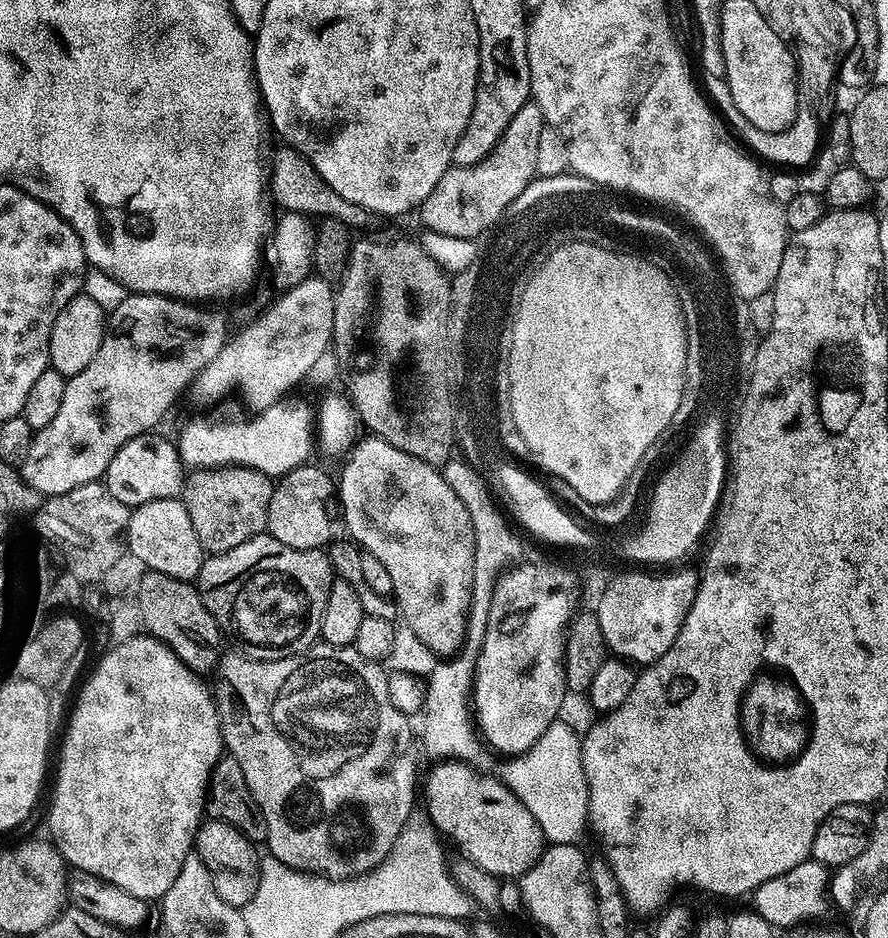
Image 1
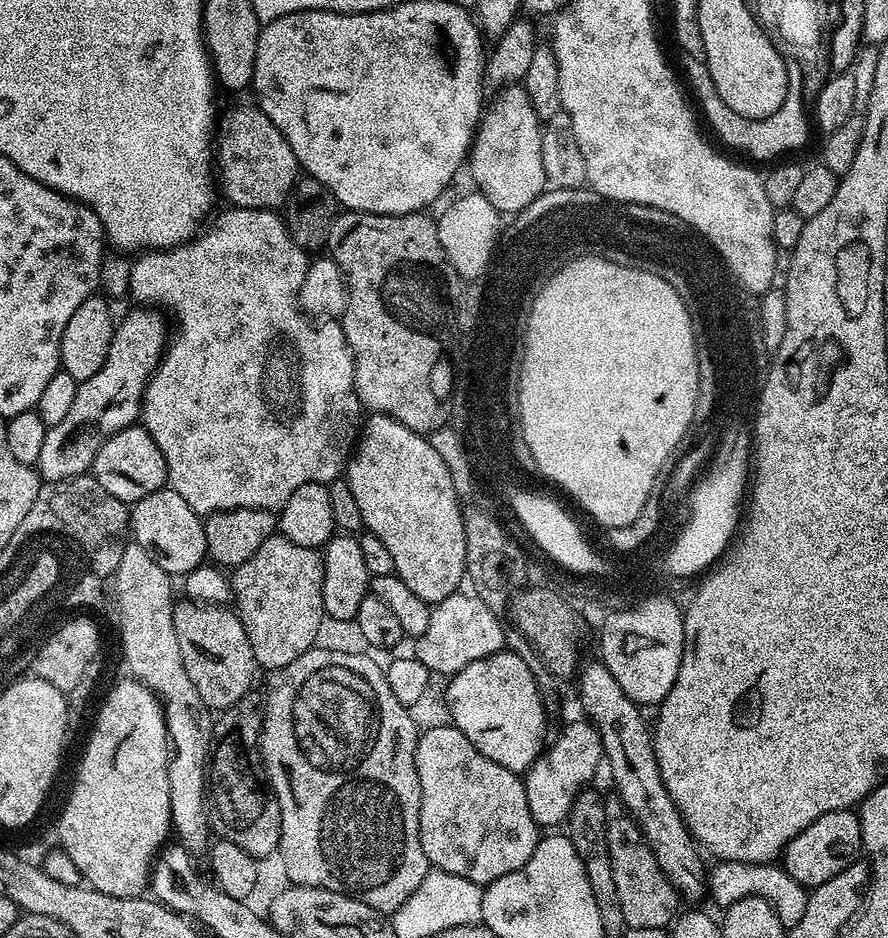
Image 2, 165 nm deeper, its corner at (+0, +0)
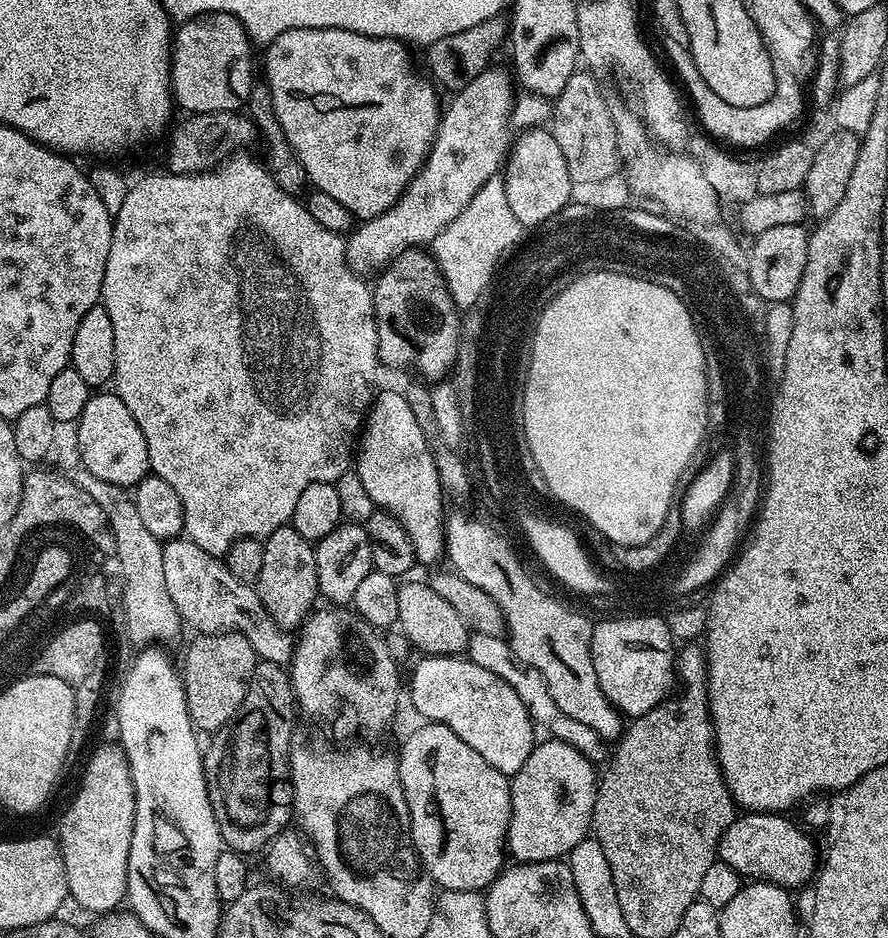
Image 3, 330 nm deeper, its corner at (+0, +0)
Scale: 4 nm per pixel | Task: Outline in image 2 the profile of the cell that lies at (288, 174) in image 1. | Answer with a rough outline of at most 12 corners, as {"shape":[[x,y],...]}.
{"shape":[[252,102],[219,117],[214,172],[233,208],[283,209],[290,142]]}

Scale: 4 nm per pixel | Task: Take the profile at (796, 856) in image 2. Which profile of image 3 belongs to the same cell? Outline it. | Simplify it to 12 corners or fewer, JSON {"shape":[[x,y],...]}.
{"shape":[[774,812],[737,815],[719,863],[795,890],[818,871],[816,844]]}

